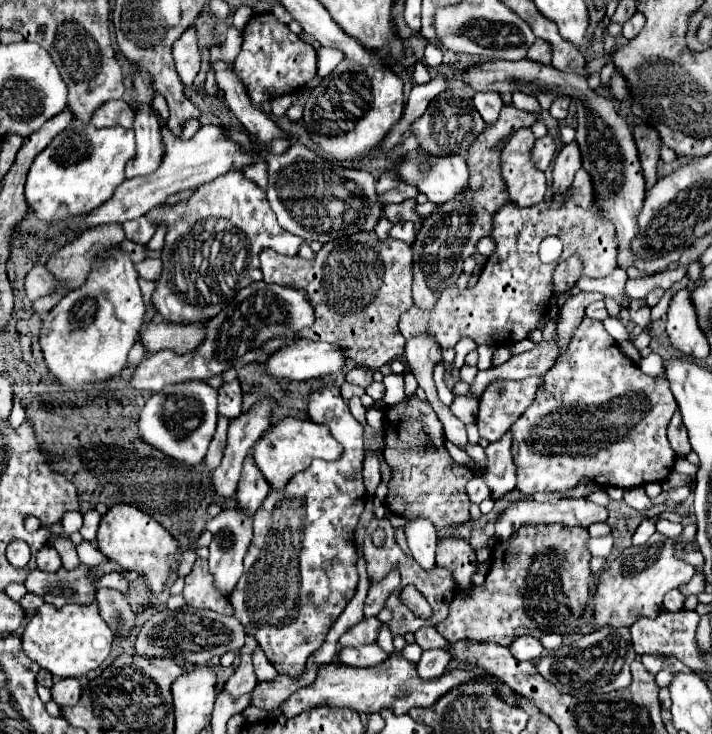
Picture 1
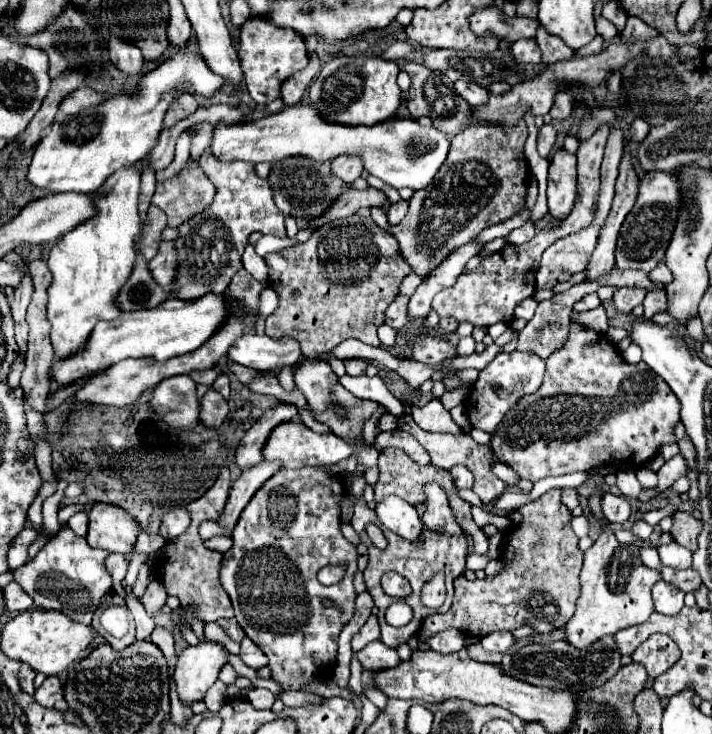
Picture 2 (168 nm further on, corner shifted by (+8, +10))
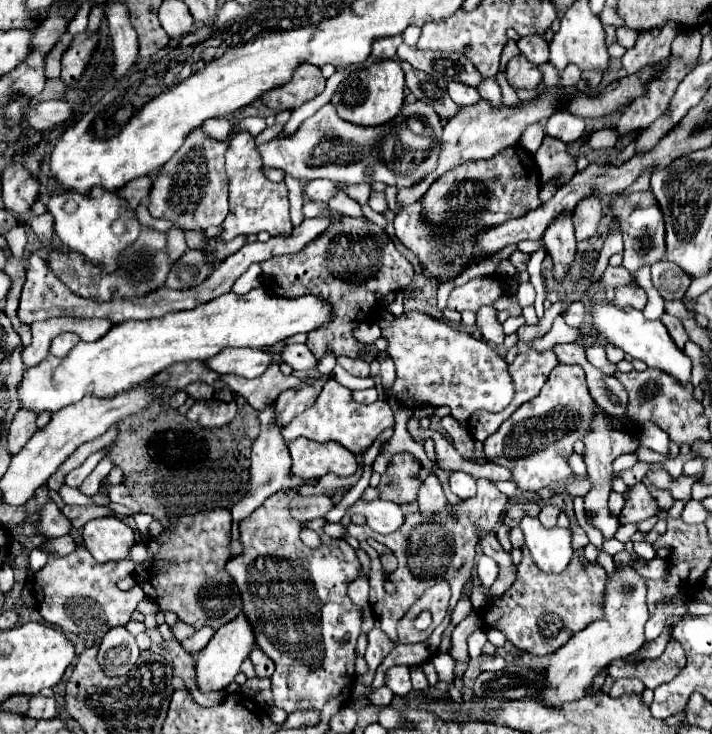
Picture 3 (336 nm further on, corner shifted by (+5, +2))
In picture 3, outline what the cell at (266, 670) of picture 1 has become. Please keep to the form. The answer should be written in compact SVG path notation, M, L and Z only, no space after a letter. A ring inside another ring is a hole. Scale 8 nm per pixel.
M255 648L251 652L251 662L253 662L255 672L257 672L259 678L271 678L271 674L275 670L275 664L273 664L273 660L269 660L269 656L265 656L265 652Z

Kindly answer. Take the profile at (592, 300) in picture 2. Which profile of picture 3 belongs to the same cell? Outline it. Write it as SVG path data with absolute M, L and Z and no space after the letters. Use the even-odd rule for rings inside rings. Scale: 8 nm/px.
M573 302L565 312L565 322L573 328L579 328L583 318L585 318L585 306L581 302Z

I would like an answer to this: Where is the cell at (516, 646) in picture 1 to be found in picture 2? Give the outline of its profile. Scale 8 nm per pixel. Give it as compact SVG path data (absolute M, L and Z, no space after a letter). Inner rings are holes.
M492 632L490 636L480 638L480 644L488 652L506 652L510 646L514 646L514 642L516 638L512 636L512 632Z

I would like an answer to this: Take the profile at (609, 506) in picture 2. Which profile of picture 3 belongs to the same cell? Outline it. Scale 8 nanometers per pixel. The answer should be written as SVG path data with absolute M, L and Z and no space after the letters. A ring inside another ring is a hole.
M645 482L635 484L629 490L629 506L623 508L619 522L627 524L627 522L641 522L651 518L653 514L657 514L657 500L651 496L651 492L647 490Z

